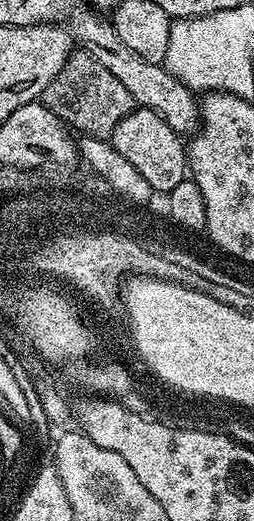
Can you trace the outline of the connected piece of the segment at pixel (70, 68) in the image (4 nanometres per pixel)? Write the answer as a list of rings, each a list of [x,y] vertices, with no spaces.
[[[82,50],[72,51],[70,58],[61,66],[57,78],[45,86],[42,104],[56,115],[68,129],[84,136],[110,137],[112,130],[137,107],[125,86],[97,58]]]

